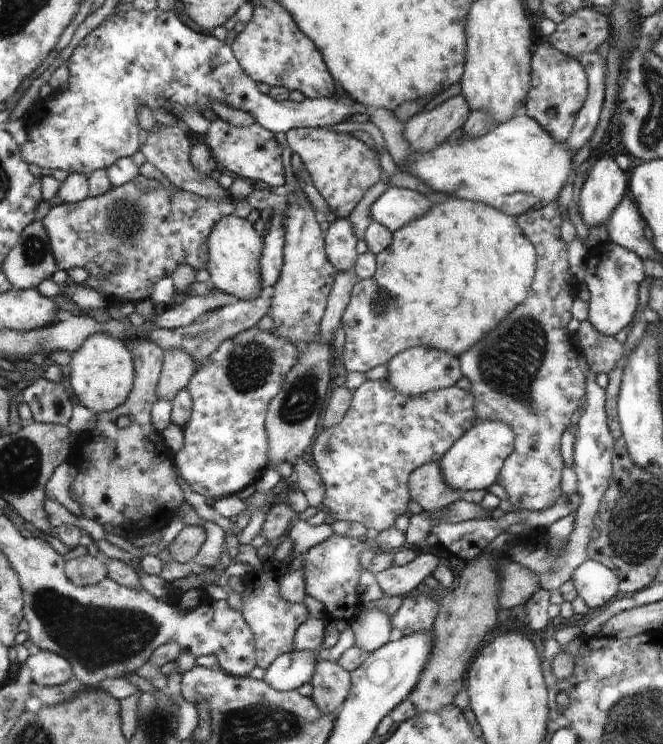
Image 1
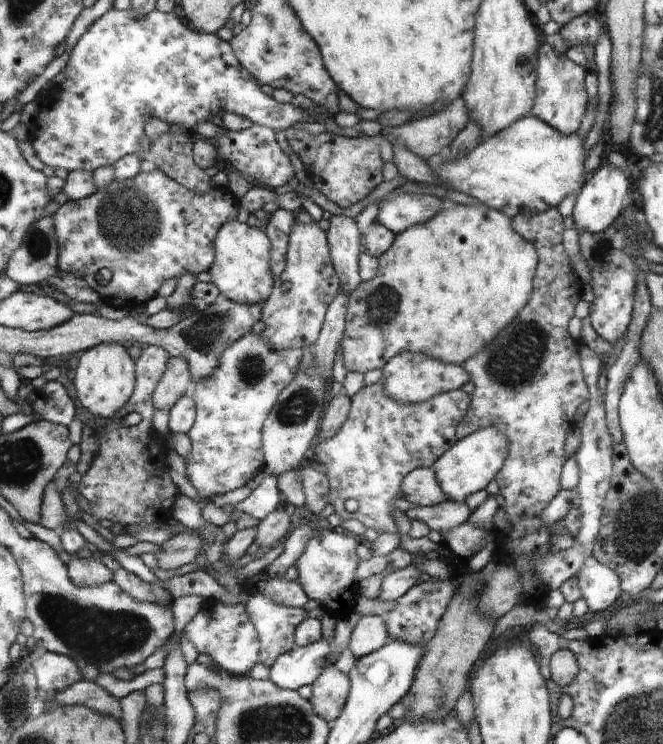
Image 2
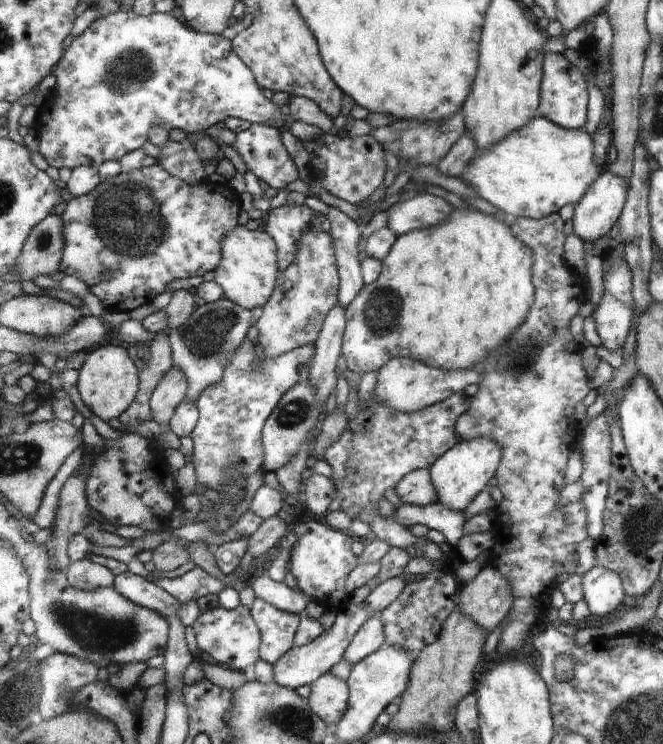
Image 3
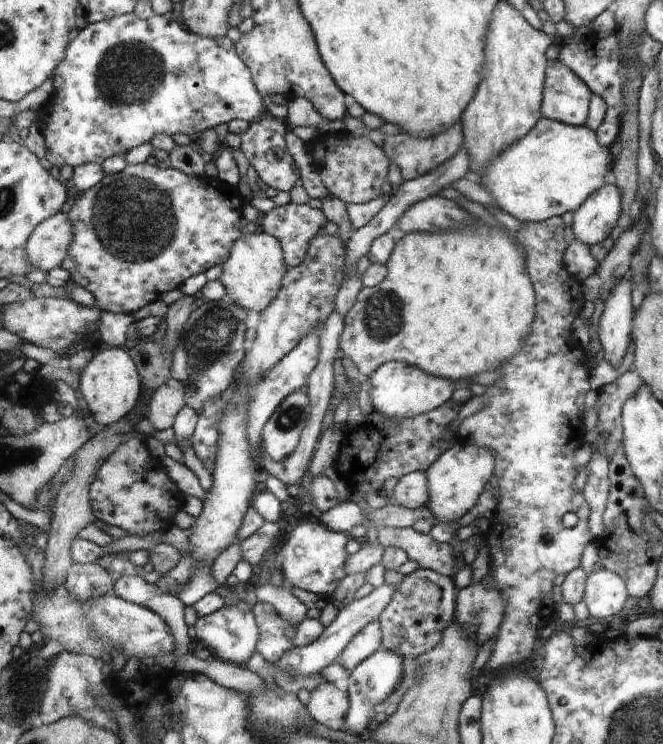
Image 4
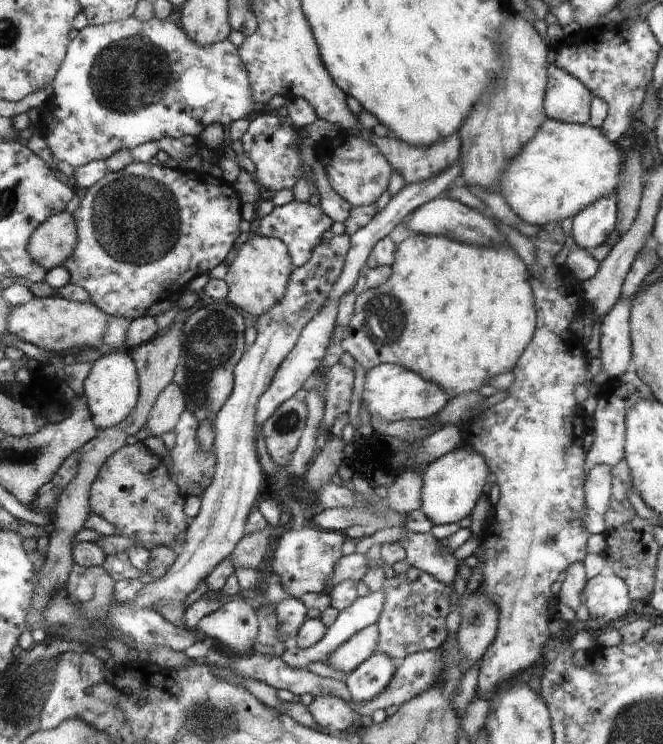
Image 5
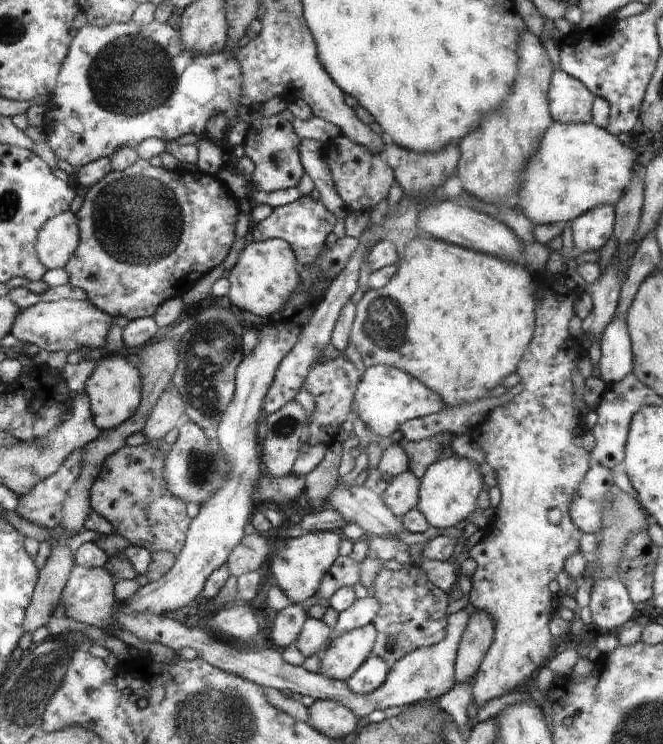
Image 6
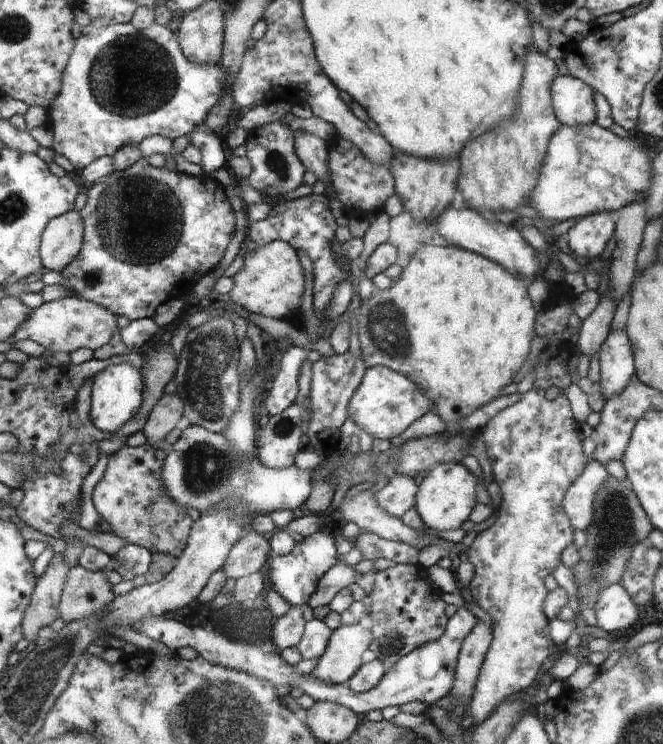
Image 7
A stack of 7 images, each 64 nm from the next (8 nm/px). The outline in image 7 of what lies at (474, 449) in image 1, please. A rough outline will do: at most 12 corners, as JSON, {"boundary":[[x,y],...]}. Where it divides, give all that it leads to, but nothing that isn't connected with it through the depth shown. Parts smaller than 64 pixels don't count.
{"boundary":[[432,468],[414,507],[428,529],[460,528],[476,504],[474,474]]}

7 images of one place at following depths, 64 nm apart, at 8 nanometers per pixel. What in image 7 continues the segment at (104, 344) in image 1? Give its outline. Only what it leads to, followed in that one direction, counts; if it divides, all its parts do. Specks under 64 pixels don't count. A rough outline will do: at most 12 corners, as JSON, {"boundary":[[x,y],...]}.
{"boundary":[[126,362],[94,379],[92,420],[112,434],[139,415],[146,382]]}

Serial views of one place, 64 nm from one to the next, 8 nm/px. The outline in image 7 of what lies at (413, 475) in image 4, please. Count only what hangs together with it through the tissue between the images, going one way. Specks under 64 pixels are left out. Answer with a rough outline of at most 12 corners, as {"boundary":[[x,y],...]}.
{"boundary":[[396,474],[374,494],[378,506],[401,517],[414,507],[418,484]]}

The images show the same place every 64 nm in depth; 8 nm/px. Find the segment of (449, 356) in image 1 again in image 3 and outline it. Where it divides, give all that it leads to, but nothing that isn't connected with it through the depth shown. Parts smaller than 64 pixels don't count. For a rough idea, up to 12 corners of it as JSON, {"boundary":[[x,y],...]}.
{"boundary":[[414,358],[376,372],[374,394],[392,410],[430,408],[469,384],[477,370],[446,372]]}

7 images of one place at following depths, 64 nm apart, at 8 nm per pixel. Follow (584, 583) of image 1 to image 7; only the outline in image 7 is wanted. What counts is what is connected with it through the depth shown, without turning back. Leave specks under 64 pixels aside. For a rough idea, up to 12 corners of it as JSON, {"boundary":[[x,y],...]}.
{"boundary":[[622,584],[604,588],[594,604],[597,626],[636,628],[638,606]]}

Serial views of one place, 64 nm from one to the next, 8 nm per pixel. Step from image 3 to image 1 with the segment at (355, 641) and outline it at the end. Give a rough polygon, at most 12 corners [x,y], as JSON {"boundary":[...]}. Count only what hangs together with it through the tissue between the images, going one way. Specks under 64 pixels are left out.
{"boundary":[[362,610],[350,627],[370,654],[396,636],[390,616]]}

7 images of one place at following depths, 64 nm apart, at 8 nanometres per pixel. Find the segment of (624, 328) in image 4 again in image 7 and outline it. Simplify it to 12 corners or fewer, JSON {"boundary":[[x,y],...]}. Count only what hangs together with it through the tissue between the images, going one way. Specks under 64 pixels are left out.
{"boundary":[[614,330],[599,352],[606,402],[635,375],[634,349],[625,330]]}

